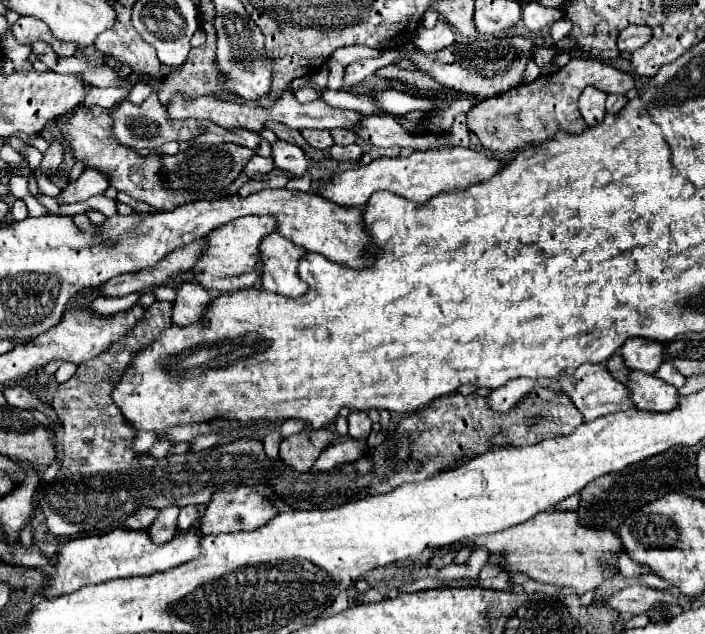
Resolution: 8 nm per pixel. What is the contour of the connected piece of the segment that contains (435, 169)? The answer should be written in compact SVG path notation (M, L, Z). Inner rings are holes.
M453 146L449 150L413 152L409 158L373 160L367 166L359 166L359 168L353 168L353 170L347 170L347 172L333 176L321 188L317 188L315 194L319 194L321 198L325 198L337 206L345 206L345 208L365 208L371 194L377 190L393 192L393 194L407 198L415 204L425 204L439 194L461 190L461 188L467 188L467 186L477 184L481 180L489 180L501 168L503 168L503 164L499 160L493 160L483 152Z

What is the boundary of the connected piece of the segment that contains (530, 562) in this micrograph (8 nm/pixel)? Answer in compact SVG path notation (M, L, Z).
M547 510L521 526L513 526L497 534L485 534L485 538L471 538L469 542L453 546L453 550L461 550L467 544L473 544L475 548L485 546L489 554L501 552L505 556L507 574L523 572L539 582L571 586L577 594L595 590L605 580L613 578L619 572L617 558L625 552L615 530L587 528L579 522L579 514L575 510Z

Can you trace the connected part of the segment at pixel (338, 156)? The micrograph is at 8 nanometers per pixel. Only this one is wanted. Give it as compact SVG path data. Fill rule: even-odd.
M349 144L349 146L333 146L331 148L331 158L337 162L359 162L363 154L363 148L359 144Z

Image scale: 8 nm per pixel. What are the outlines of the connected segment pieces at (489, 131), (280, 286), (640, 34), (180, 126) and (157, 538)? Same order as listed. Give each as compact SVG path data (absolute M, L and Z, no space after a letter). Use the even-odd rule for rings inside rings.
M573 58L563 70L543 74L531 84L521 84L499 96L485 98L467 112L467 128L475 132L481 144L493 152L513 152L519 148L547 142L557 130L582 132L586 124L577 107L579 94L585 86L597 86L603 92L627 94L633 88L633 78L605 62L591 58Z
M273 232L261 242L261 256L265 258L263 288L287 298L299 298L307 292L307 284L299 278L299 260L307 250L293 244L281 234Z
M627 26L619 34L617 48L621 54L633 54L637 48L641 48L645 42L649 42L649 38L651 38L649 26Z
M151 94L143 104L131 104L129 100L123 102L119 108L113 110L113 134L121 144L133 146L137 150L141 148L159 148L161 144L169 142L169 140L185 140L191 146L199 146L199 144L221 144L221 142L233 142L233 144L241 144L247 146L251 150L255 150L255 154L259 156L271 156L271 146L269 142L265 142L261 136L257 136L251 130L241 130L241 128L223 128L219 124L207 122L207 120L173 120L169 118L165 106L161 106L161 102L157 100L157 94Z
M167 506L167 508L159 510L159 516L155 518L153 526L149 526L149 534L151 534L153 542L165 544L173 538L173 532L177 530L177 516L179 516L177 506Z

